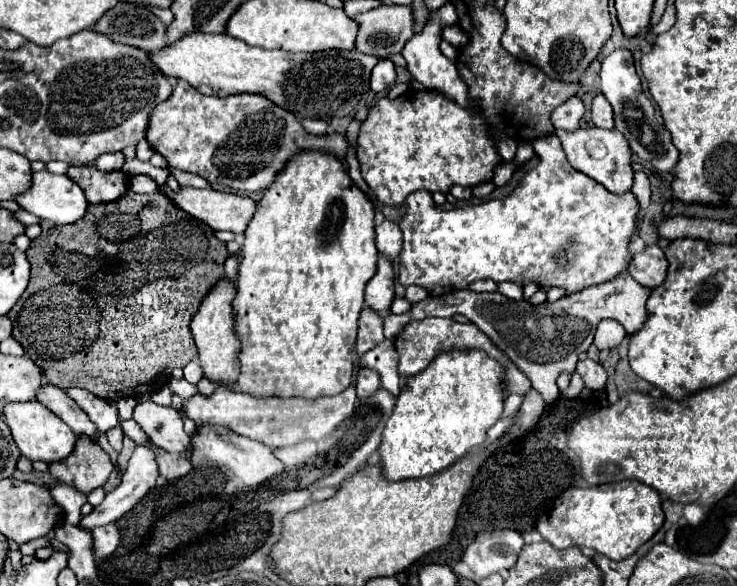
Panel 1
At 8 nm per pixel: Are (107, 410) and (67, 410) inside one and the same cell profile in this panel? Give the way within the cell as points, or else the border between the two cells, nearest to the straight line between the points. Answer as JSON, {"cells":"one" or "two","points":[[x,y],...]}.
{"cells":"two","points":[[67,391],[68,395],[74,399],[74,402],[88,415],[88,418],[90,418],[90,420],[96,425],[96,428],[99,430],[99,435]]}

